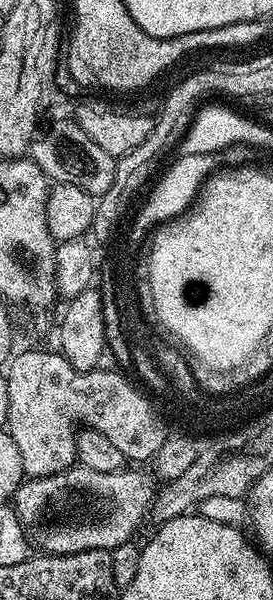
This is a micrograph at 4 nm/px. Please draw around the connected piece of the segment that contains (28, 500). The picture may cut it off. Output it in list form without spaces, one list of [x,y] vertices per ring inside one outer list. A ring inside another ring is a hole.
[[[71,466],[56,474],[27,479],[17,490],[16,511],[23,530],[30,537],[31,545],[51,556],[63,556],[84,550],[100,550],[101,548],[113,550],[121,544],[131,543],[135,539],[134,531],[144,524],[146,511],[154,498],[156,484],[150,476],[151,481],[142,472],[130,471],[129,467],[101,472],[81,466]]]

